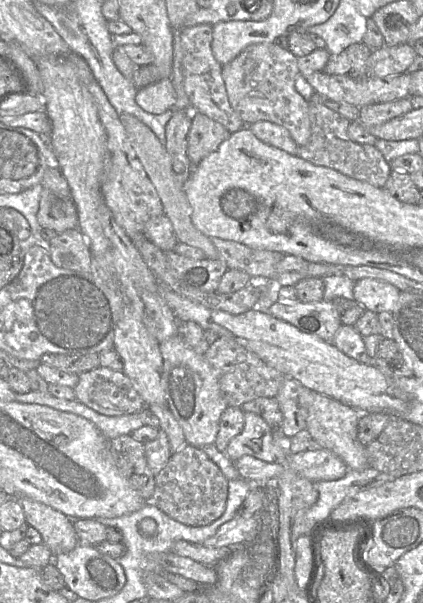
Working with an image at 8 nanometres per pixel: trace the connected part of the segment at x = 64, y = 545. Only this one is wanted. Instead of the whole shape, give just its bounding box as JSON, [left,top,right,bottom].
[16,497,79,556]

